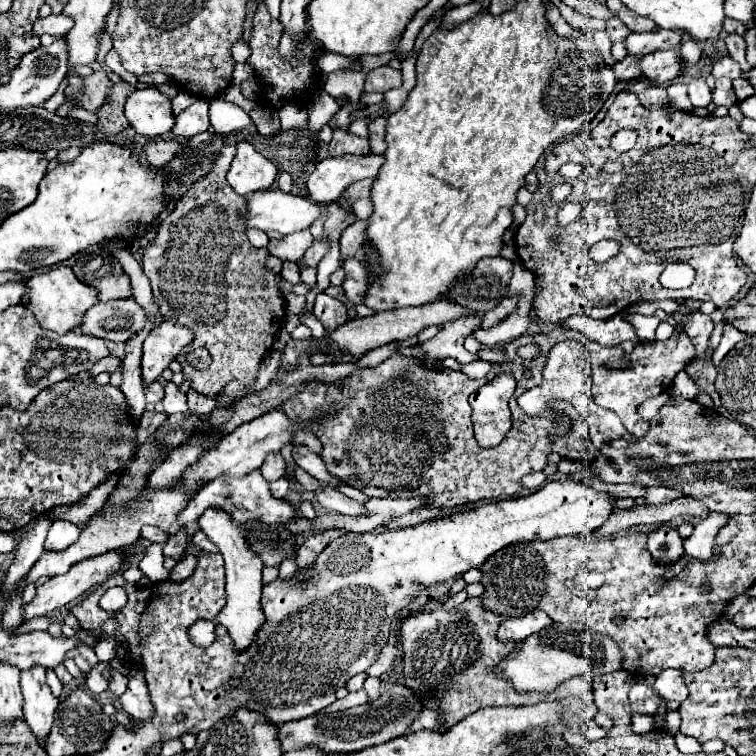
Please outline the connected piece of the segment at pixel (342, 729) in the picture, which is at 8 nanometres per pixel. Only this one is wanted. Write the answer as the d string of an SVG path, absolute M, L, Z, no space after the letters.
M402 684L388 688L376 702L366 702L362 706L336 712L336 714L316 714L304 720L286 722L280 726L280 744L284 752L302 750L310 744L318 746L326 754L340 754L340 752L360 752L364 748L384 744L392 738L408 734L412 720L420 712L420 698Z

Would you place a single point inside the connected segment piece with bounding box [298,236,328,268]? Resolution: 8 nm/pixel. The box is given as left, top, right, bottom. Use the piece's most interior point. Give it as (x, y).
(314, 254)

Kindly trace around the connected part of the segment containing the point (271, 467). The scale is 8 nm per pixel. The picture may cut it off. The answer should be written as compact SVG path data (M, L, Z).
M274 452L272 456L266 456L264 464L260 466L260 472L262 472L262 476L266 480L278 480L278 478L282 478L284 472L286 472L286 462L284 462L282 454Z

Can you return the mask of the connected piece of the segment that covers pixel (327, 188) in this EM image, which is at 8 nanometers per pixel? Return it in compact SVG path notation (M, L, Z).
M382 154L368 156L342 156L326 158L316 164L316 170L308 178L308 194L318 204L334 202L348 184L354 184L364 178L374 178L384 164Z

